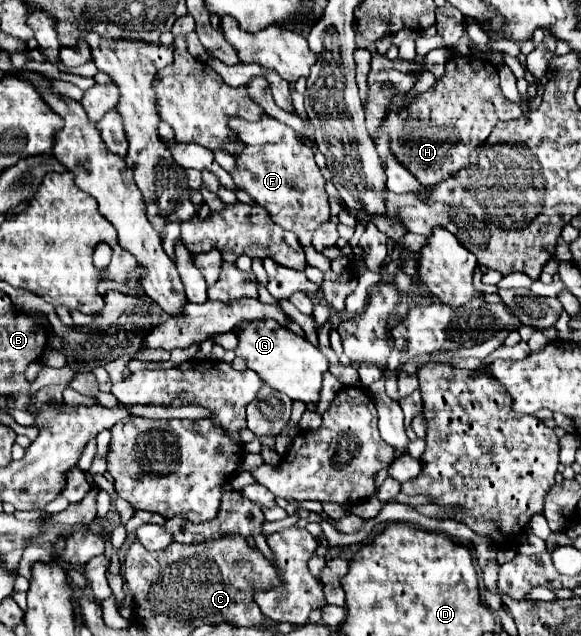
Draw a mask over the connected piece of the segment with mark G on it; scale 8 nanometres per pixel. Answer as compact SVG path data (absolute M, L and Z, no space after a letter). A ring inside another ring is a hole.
M265 319L265 321L257 321L241 329L239 347L235 349L235 353L237 357L245 357L247 367L257 371L259 377L267 385L271 385L277 391L287 393L293 401L303 401L305 405L319 403L321 379L323 379L323 373L327 373L329 369L329 361L305 337L285 329L273 319Z

